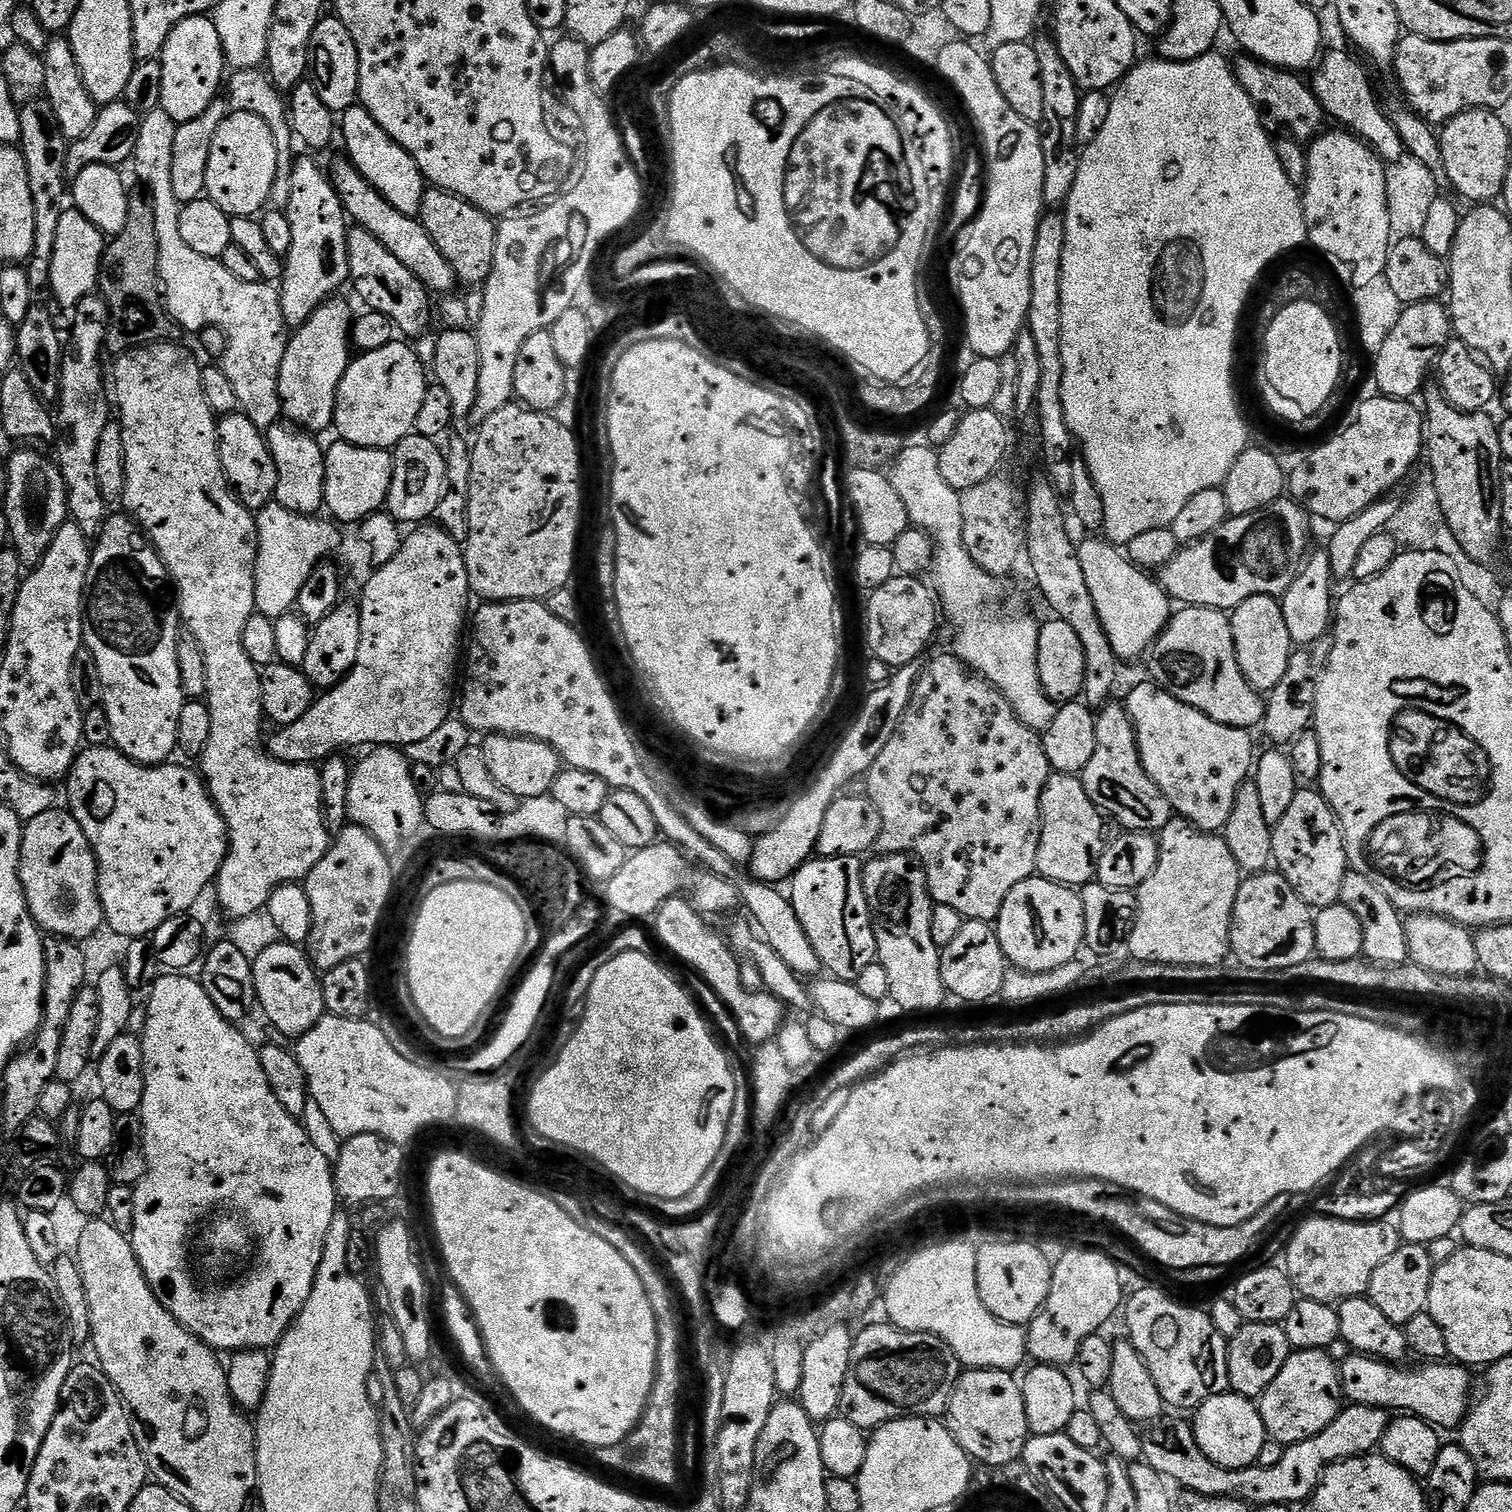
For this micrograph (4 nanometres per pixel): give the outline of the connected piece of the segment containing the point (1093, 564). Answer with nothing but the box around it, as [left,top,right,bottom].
[1077,536,1174,661]

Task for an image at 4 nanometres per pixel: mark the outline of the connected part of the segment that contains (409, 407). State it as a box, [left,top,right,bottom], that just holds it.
[334,342,430,450]

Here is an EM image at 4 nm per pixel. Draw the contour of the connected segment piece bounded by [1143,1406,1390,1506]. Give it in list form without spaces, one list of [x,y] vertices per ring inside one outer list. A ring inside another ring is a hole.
[[[1345,1407],[1336,1415],[1334,1422],[1326,1426],[1326,1430],[1297,1444],[1287,1445],[1282,1454],[1282,1462],[1278,1462],[1278,1466],[1265,1468],[1223,1468],[1210,1462],[1210,1458],[1202,1454],[1196,1435],[1192,1433],[1192,1425],[1186,1419],[1166,1425],[1165,1433],[1152,1432],[1149,1436],[1145,1435],[1143,1459],[1154,1470],[1158,1470],[1161,1476],[1169,1481],[1177,1480],[1181,1484],[1179,1487],[1189,1492],[1203,1496],[1231,1496],[1233,1500],[1243,1500],[1249,1506],[1300,1506],[1312,1495],[1320,1475],[1329,1466],[1340,1460],[1349,1460],[1352,1456],[1371,1453],[1379,1445],[1389,1419],[1389,1413],[1383,1408]]]

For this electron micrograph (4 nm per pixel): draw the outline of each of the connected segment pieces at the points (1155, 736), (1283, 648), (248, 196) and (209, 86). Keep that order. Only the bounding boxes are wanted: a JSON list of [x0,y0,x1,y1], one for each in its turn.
[[1126,683,1253,833],[1230,596,1294,692],[204,111,278,217],[158,15,226,125]]

